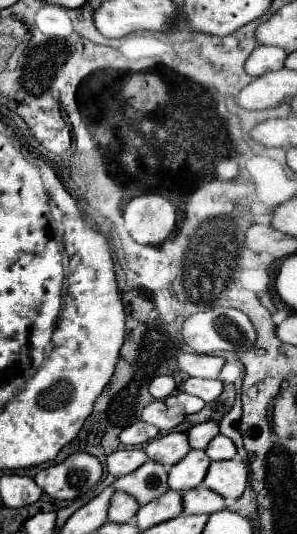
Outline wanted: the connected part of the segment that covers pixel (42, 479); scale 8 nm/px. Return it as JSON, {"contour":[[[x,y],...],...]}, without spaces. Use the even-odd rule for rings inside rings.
{"contour":[[[74,453],[62,463],[44,467],[36,475],[36,483],[52,499],[76,499],[94,487],[102,477],[102,465],[88,453]]]}

